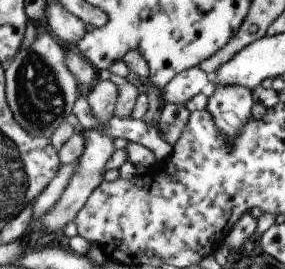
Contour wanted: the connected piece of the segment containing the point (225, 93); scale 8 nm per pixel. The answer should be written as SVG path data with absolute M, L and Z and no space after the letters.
M219 85L208 97L204 110L209 112L213 125L231 143L237 135L239 125L246 124L251 117L251 107L255 103L251 90L243 85Z

